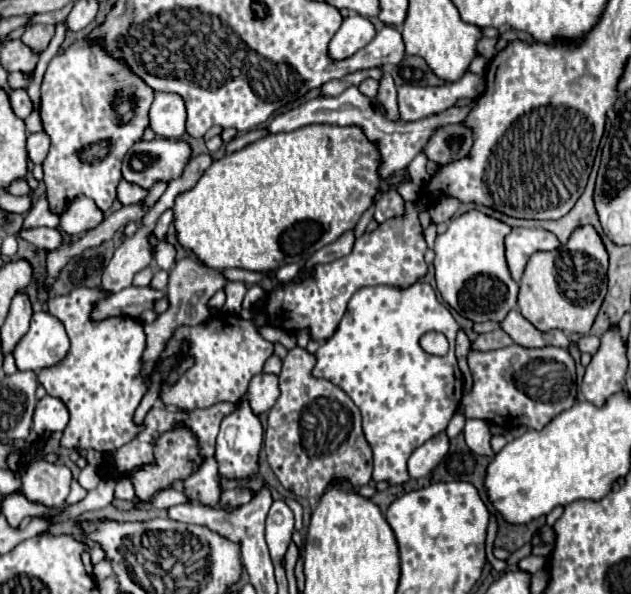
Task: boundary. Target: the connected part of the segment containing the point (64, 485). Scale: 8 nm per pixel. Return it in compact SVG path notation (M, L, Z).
M32 461L24 465L22 473L22 489L30 501L44 503L48 507L62 505L70 493L72 473L64 465Z

